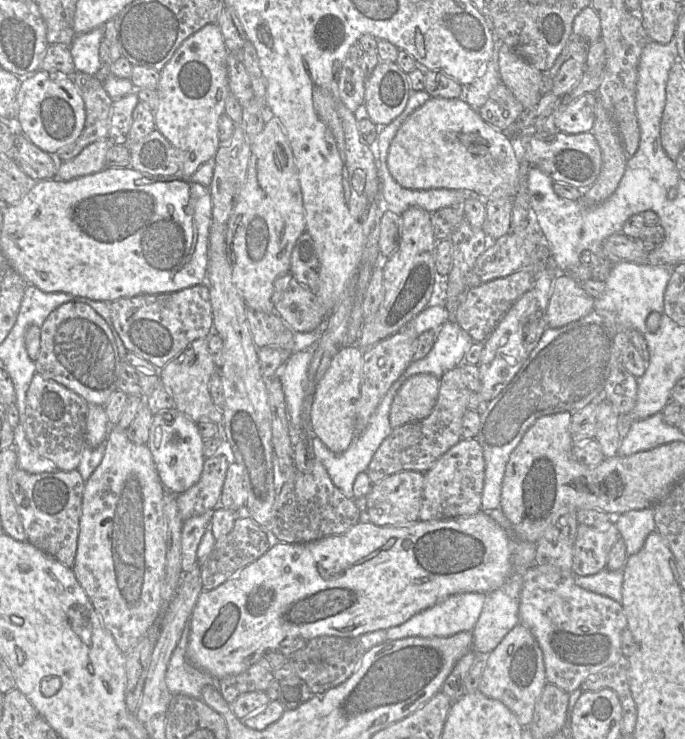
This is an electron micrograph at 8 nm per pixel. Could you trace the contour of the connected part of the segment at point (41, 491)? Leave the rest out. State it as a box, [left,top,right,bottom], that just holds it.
[11,469,85,569]

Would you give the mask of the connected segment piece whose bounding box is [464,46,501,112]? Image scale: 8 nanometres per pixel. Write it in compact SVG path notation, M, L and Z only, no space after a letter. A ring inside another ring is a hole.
M498 48L477 78L465 88L464 100L475 110L485 104L490 93L501 83L498 66Z

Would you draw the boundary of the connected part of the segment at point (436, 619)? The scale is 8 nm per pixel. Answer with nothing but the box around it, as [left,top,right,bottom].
[358,592,487,650]

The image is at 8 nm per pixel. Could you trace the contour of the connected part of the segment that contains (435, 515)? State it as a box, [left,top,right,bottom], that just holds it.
[419,439,484,520]

